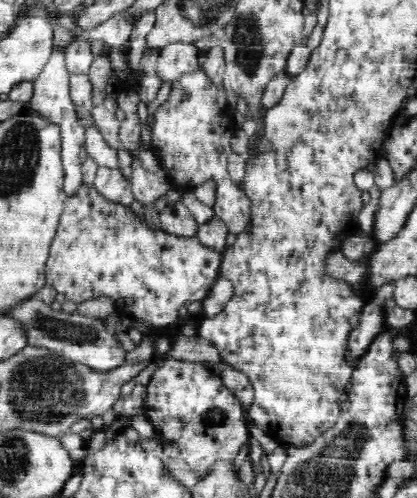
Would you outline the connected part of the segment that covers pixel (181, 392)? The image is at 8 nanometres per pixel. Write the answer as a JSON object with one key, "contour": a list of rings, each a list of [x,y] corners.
{"contour":[[[166,361],[147,384],[145,408],[159,434],[180,445],[180,458],[199,479],[210,475],[220,463],[232,465],[240,450],[250,442],[248,418],[242,415],[239,398],[204,364]]]}

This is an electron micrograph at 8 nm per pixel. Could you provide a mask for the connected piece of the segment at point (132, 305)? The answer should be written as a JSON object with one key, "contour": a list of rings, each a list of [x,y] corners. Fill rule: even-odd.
{"contour":[[[83,183],[69,196],[61,215],[45,264],[44,280],[46,285],[64,294],[65,300],[77,305],[90,298],[110,298],[117,315],[130,314],[148,328],[164,327],[179,319],[182,306],[206,298],[219,277],[220,260],[221,254],[202,246],[196,236],[182,237],[164,231],[161,225],[150,226],[130,205],[105,200],[94,184]]]}

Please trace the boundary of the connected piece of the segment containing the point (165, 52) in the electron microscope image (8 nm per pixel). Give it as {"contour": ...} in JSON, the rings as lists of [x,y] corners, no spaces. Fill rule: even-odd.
{"contour":[[[178,40],[170,42],[159,49],[157,72],[164,80],[178,80],[180,76],[189,72],[198,72],[200,62],[198,56],[202,50],[195,42]]]}

